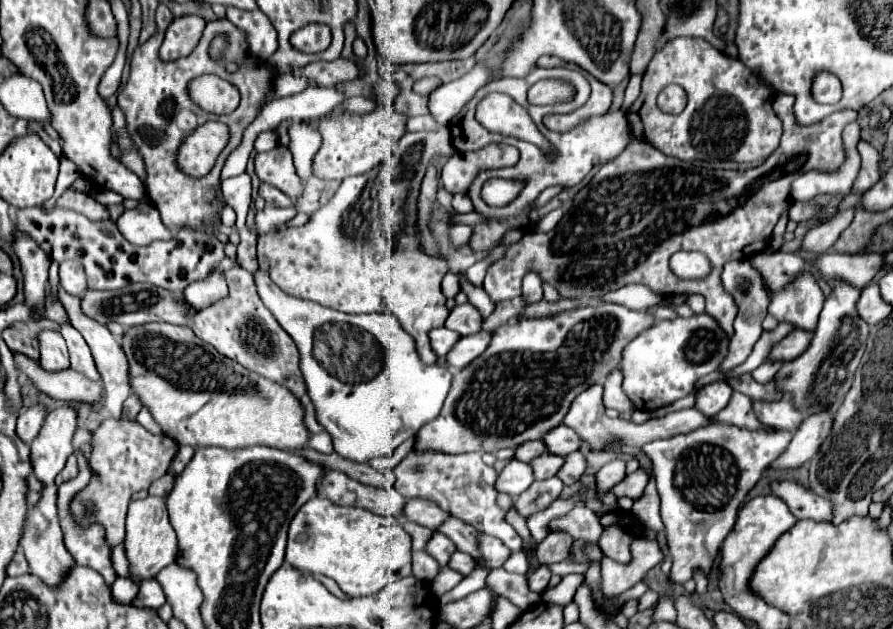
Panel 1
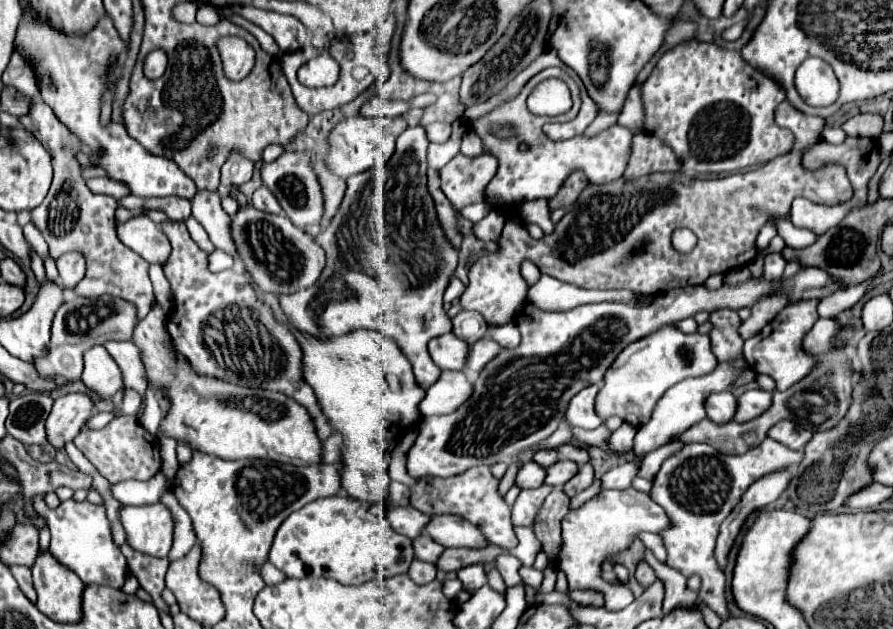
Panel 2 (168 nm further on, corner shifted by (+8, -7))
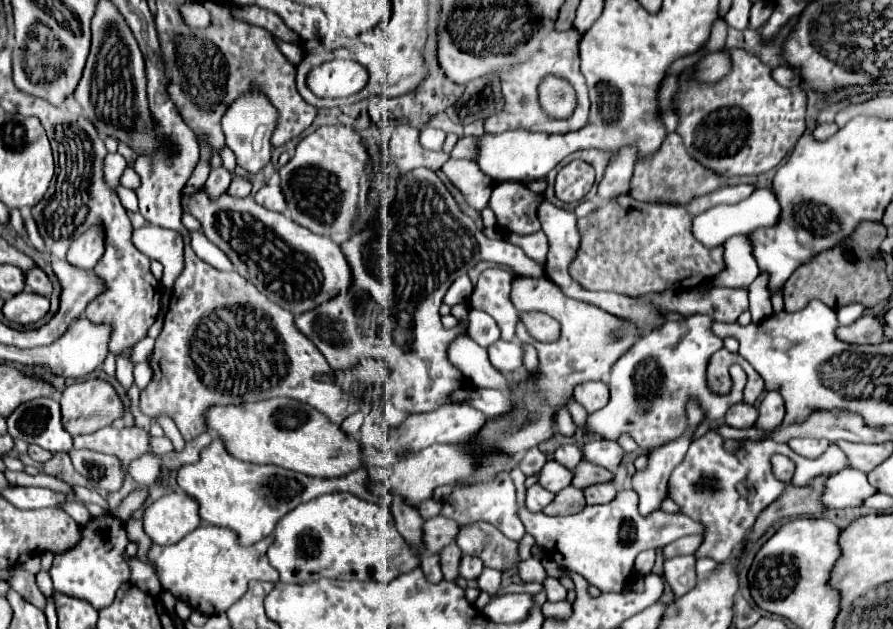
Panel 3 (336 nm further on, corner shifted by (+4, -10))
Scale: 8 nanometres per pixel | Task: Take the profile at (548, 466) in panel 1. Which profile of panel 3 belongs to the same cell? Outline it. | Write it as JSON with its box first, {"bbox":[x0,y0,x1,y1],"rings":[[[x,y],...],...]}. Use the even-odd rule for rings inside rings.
{"bbox":[570,461,612,489],"rings":[[[584,461],[584,463],[578,463],[578,467],[574,467],[574,479],[572,479],[570,485],[578,487],[578,489],[586,489],[594,483],[606,483],[606,481],[612,481],[610,471]]]}

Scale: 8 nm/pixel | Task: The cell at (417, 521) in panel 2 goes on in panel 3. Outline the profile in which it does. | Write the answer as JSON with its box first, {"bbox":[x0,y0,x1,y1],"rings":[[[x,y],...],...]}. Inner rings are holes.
{"bbox":[422,515,460,553],"rings":[[[442,515],[426,519],[424,527],[422,527],[422,543],[426,543],[426,551],[438,553],[442,547],[454,543],[458,527],[460,527],[458,523],[454,523],[452,519],[446,519]]]}

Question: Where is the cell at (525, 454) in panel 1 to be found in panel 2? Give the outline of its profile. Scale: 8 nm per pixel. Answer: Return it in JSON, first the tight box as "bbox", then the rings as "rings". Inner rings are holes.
{"bbox":[534,448,558,468],"rings":[[[550,448],[550,450],[538,450],[534,454],[534,460],[538,464],[542,464],[544,468],[550,468],[554,462],[558,462],[558,450],[556,448]]]}

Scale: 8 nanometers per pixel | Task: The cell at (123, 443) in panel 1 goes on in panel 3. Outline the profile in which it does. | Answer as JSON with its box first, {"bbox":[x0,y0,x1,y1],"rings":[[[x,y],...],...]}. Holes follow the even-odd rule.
{"bbox":[74,427,152,475],"rings":[[[104,427],[92,435],[74,437],[74,449],[90,449],[118,457],[122,471],[128,475],[130,463],[152,451],[150,435],[140,427]]]}

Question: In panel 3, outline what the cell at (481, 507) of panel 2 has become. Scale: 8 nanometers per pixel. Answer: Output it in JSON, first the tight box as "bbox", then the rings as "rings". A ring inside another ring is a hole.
{"bbox":[440,473,524,541],"rings":[[[498,473],[494,479],[470,487],[458,487],[454,489],[444,501],[442,501],[442,511],[440,515],[454,519],[460,525],[474,523],[474,521],[488,521],[492,523],[498,531],[502,531],[508,539],[520,541],[524,537],[524,527],[522,521],[518,519],[518,503],[516,503],[516,491],[514,483],[508,473]]]}

